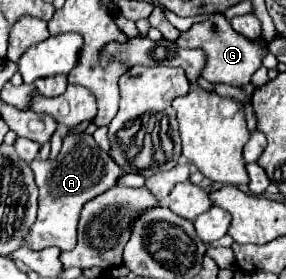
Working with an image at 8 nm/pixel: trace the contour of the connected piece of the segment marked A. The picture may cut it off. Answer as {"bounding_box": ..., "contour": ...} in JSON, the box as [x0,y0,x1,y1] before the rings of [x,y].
{"bounding_box":[27,130,121,250],"contour":[[[73,130],[63,136],[63,148],[55,162],[35,158],[29,166],[35,172],[35,182],[39,186],[39,214],[27,236],[27,246],[33,250],[47,246],[73,250],[77,246],[77,220],[83,204],[109,190],[121,176],[121,168],[97,146],[93,136],[85,132],[75,134]]]}

